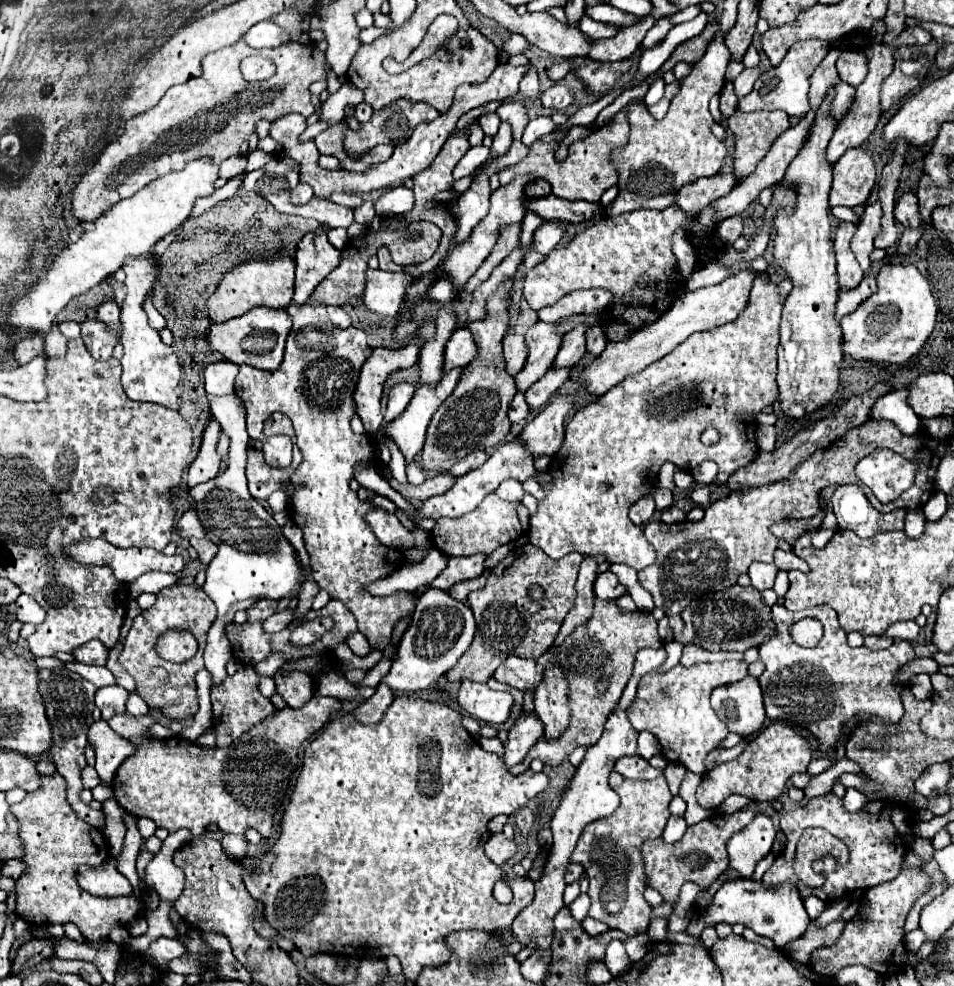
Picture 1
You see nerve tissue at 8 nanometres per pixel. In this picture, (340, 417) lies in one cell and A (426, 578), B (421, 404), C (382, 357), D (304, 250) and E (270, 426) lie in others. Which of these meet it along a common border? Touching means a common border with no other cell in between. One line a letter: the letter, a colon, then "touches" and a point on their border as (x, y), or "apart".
A: touches (385, 577)
B: touches (371, 439)
C: touches (357, 381)
D: touches (299, 304)
E: touches (289, 420)

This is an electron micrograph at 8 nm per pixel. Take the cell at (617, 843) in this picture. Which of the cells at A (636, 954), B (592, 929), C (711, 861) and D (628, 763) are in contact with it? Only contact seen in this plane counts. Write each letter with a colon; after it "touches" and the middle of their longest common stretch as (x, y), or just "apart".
A: touches (637, 933)
B: touches (599, 920)
C: touches (643, 859)
D: touches (634, 778)

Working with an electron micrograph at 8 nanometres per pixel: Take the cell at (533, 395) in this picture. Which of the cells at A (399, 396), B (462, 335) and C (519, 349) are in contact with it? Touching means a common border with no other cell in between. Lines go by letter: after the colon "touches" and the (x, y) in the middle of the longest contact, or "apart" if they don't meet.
A: apart
B: apart
C: apart

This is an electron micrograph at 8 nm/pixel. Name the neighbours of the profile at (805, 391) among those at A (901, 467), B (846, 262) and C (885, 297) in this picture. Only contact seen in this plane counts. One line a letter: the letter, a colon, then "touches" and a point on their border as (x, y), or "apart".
A: apart
B: touches (835, 257)
C: touches (842, 338)

